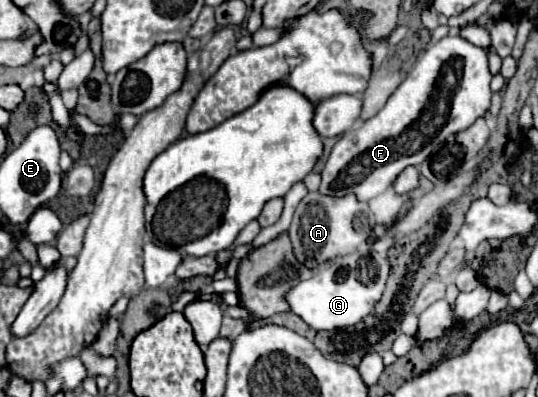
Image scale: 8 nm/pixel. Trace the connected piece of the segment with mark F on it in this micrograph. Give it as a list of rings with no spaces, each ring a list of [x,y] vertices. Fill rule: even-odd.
[[[446,35],[438,43],[430,45],[422,57],[416,61],[414,69],[406,75],[402,85],[392,93],[388,103],[370,119],[354,127],[352,131],[344,133],[338,143],[334,145],[326,167],[322,169],[322,181],[318,187],[320,195],[330,197],[344,197],[348,193],[354,193],[358,201],[370,201],[372,197],[384,193],[390,189],[396,181],[396,175],[400,175],[408,165],[420,165],[434,147],[444,143],[448,135],[460,133],[468,129],[478,117],[484,117],[484,113],[490,107],[490,81],[492,73],[488,71],[488,53],[486,49],[472,45],[460,35]]]

